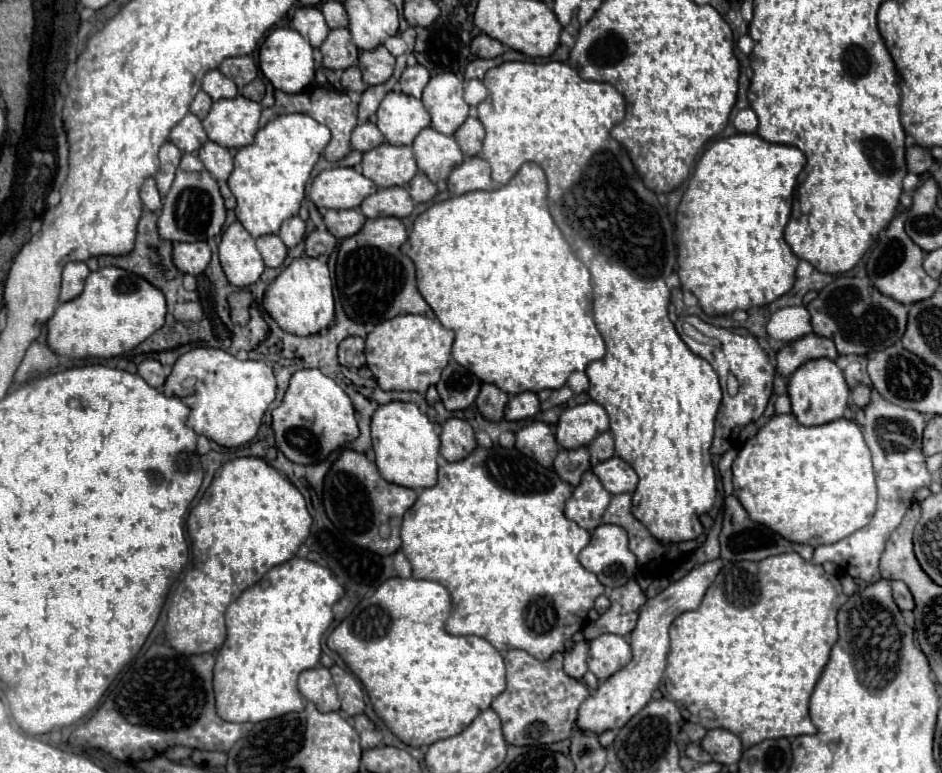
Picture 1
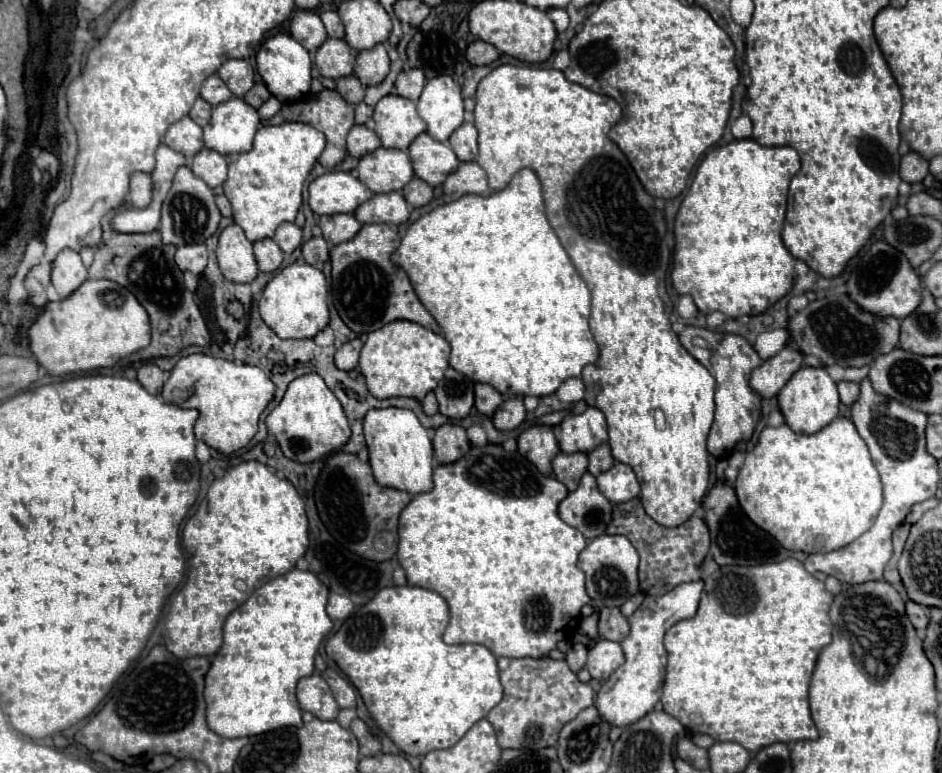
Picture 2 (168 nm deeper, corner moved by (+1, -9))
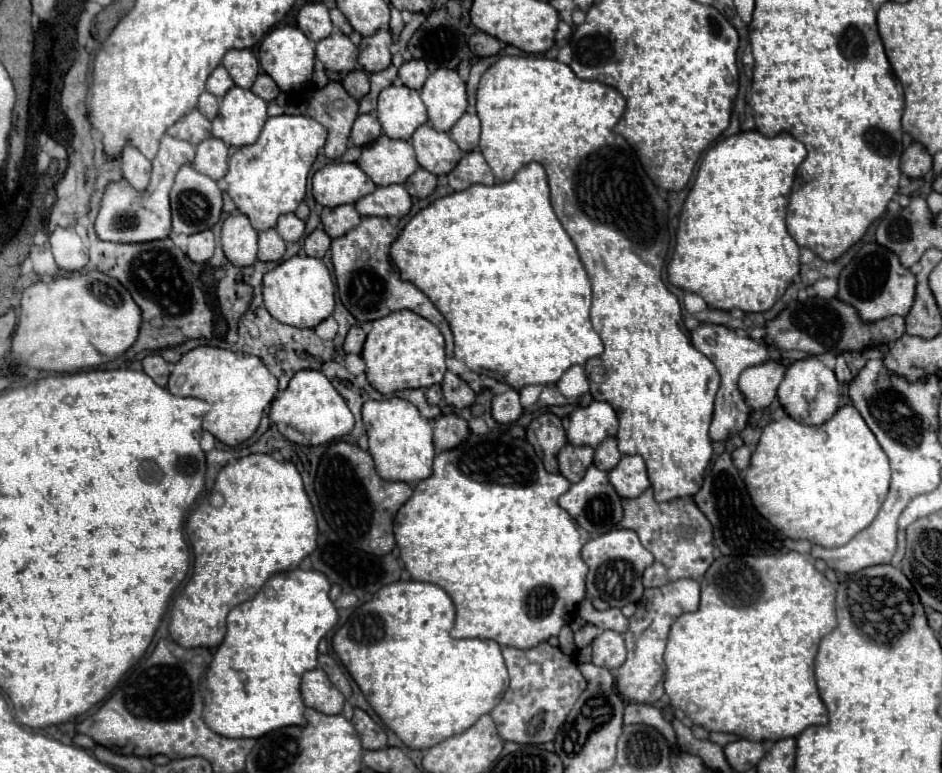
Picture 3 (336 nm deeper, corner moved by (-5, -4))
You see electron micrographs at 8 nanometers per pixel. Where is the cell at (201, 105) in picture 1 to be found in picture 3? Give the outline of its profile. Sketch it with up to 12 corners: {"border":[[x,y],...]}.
{"border":[[205,91],[197,109],[211,121],[219,113],[219,99]]}

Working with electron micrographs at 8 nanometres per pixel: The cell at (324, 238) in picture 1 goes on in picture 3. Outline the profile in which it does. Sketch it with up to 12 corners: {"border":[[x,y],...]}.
{"border":[[323,229],[305,237],[303,251],[323,259],[331,239]]}

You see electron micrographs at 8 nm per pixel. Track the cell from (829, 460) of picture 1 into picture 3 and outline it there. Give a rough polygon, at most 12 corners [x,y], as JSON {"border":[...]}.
{"border":[[853,405],[759,437],[745,485],[791,539],[841,547],[889,493]]}

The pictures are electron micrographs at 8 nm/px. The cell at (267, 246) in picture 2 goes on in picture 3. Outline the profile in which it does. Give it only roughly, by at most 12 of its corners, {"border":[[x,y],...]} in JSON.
{"border":[[275,229],[259,231],[259,261],[279,261],[285,241]]}

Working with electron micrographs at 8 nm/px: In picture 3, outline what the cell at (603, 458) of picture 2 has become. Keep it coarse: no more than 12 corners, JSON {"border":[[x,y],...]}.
{"border":[[613,437],[595,449],[595,465],[611,471],[621,459]]}

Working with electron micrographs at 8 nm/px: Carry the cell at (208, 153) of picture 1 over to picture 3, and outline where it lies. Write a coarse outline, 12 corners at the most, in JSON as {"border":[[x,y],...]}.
{"border":[[209,137],[197,145],[193,167],[217,181],[225,177],[229,153]]}

